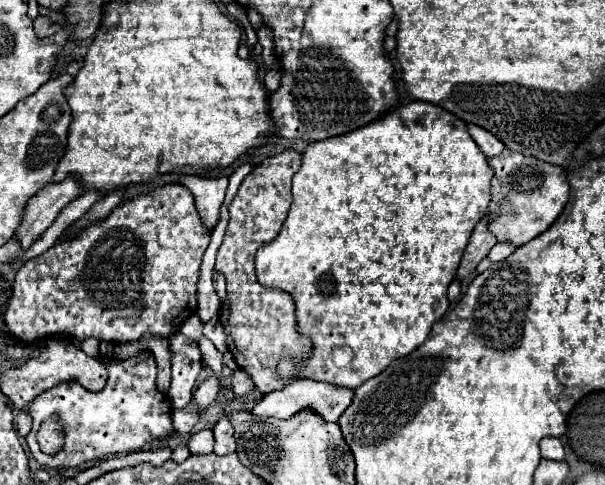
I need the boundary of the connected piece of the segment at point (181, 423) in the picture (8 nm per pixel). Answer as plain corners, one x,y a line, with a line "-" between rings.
190,403
186,409
176,409
176,411
172,413
172,423
174,423
176,435
188,437
188,435
194,431
194,427
196,427
196,423
198,423
200,418
200,415
196,413
196,409
194,409
192,403

